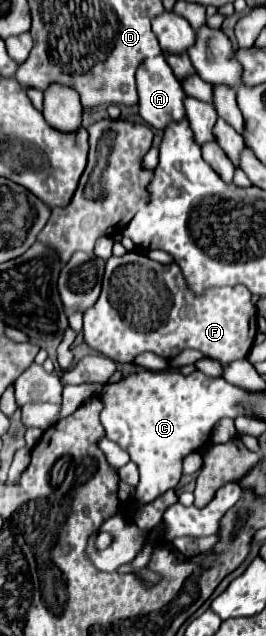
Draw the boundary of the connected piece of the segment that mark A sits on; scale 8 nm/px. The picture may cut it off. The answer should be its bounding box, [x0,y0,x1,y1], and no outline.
[136,55,186,129]

